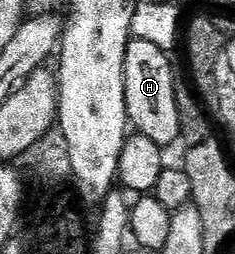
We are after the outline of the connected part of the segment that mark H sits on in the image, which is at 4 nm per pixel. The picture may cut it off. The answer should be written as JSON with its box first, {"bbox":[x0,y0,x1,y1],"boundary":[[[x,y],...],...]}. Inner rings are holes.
{"bbox":[123,39,181,146],"boundary":[[[132,39],[125,50],[123,81],[125,82],[125,106],[130,127],[138,135],[153,138],[161,146],[168,146],[181,136],[181,118],[177,110],[175,82],[177,73],[171,65],[172,57],[153,46],[153,42]]]}

